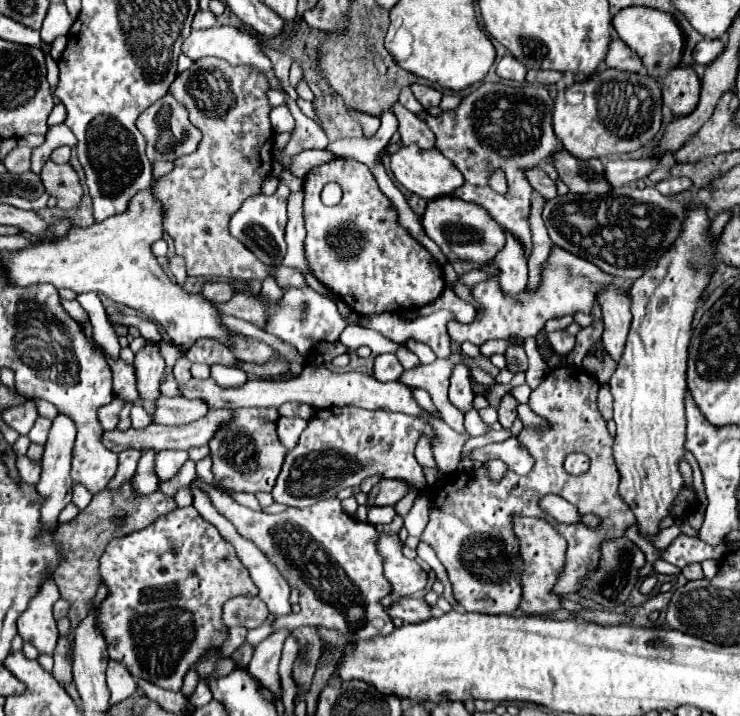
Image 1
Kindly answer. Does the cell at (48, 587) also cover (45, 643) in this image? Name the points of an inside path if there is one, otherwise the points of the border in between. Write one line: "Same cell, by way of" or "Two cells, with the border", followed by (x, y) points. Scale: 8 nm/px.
Same cell, by way of (43, 641)

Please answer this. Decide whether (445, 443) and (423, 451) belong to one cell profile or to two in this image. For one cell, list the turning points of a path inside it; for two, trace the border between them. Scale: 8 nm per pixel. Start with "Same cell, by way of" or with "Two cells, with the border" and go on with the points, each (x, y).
Two cells, with the border (431, 438), (432, 454), (437, 469)

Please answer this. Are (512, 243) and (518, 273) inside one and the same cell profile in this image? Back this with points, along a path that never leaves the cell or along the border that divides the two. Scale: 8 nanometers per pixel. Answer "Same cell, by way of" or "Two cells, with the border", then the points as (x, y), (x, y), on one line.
Same cell, by way of (512, 259)

